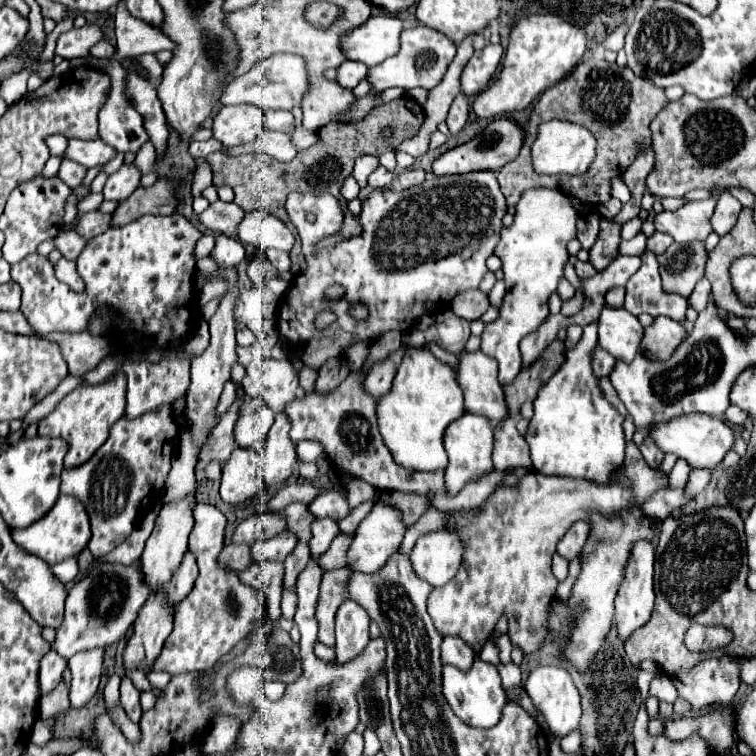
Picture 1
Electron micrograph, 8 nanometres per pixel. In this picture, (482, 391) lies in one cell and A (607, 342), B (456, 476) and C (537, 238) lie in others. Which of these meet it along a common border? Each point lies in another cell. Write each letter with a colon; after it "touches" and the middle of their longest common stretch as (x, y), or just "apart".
A: apart
B: touches (480, 414)
C: touches (496, 365)

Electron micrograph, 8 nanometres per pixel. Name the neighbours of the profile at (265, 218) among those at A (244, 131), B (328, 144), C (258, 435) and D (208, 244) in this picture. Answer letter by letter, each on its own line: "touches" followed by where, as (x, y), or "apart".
A: apart
B: touches (269, 212)
C: apart
D: apart

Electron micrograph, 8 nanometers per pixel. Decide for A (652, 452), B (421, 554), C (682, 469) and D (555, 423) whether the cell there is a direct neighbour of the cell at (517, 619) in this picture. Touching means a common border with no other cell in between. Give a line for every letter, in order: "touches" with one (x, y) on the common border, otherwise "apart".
A: touches (644, 458)
B: touches (460, 560)
C: touches (669, 481)
D: touches (585, 478)

